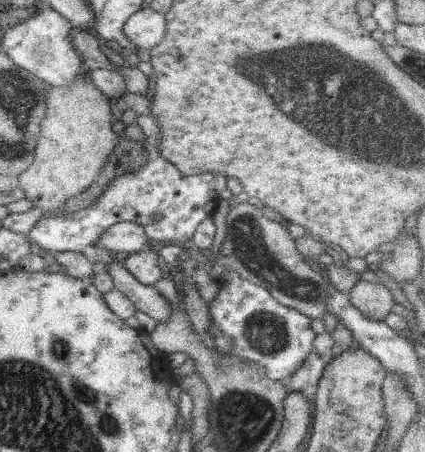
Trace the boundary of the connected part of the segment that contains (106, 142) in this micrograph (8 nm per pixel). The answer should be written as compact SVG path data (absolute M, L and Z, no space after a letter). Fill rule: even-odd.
M84 75L64 87L48 87L46 117L40 125L34 161L19 175L25 197L51 212L54 217L64 214L65 201L90 187L105 168L110 155L118 146L119 137L112 130L113 118L109 98L101 93Z

